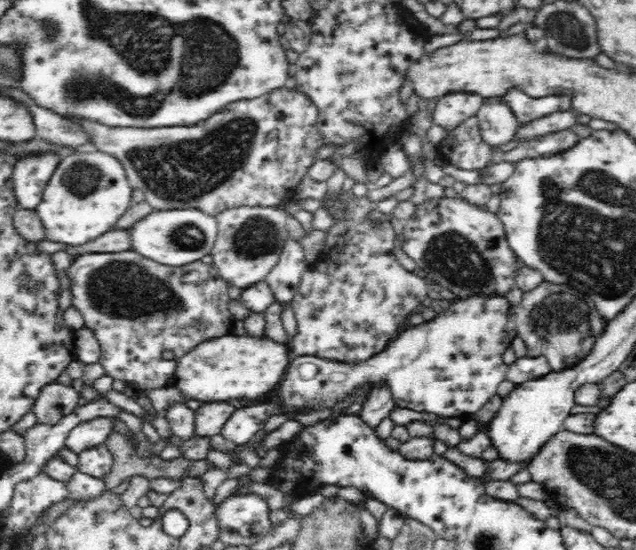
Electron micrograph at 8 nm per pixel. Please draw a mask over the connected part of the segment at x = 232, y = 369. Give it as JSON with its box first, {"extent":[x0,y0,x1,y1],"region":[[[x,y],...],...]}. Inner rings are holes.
{"extent":[173,333,287,402],"region":[[[233,333],[210,337],[196,343],[175,359],[173,386],[185,401],[221,402],[231,399],[255,400],[267,395],[281,380],[287,365],[285,347],[257,336]]]}

